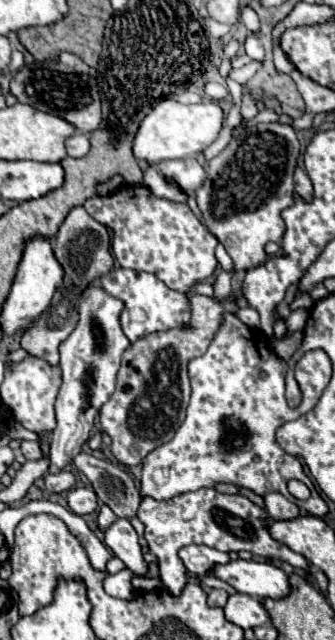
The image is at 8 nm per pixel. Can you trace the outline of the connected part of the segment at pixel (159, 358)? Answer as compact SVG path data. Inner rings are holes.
M190 293L188 299L190 299L190 309L192 309L192 319L188 325L178 327L178 329L148 333L148 335L140 337L138 341L134 341L124 351L122 365L116 375L116 391L100 409L100 429L112 437L110 449L122 465L132 467L132 465L142 463L144 457L152 449L168 443L176 435L178 427L182 425L182 421L186 417L186 407L190 401L190 381L188 381L186 365L192 357L198 357L208 349L210 341L214 339L214 335L218 333L218 329L222 325L222 315L226 313L224 305L214 297Z

